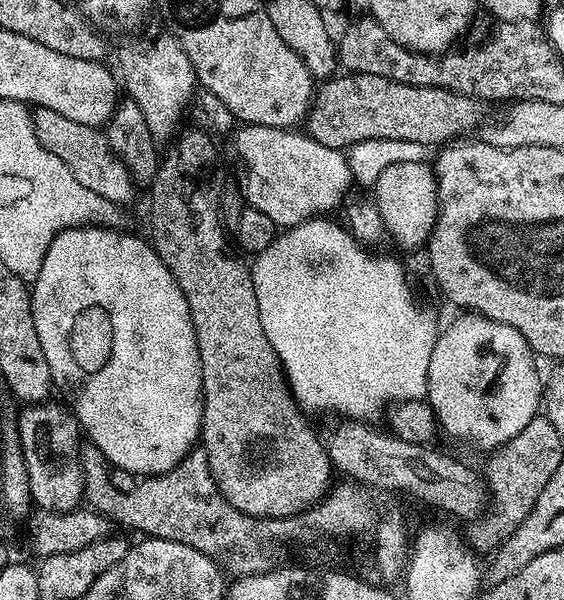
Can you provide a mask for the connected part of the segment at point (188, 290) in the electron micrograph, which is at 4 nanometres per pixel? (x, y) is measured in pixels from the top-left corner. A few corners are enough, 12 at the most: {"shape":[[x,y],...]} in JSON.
{"shape":[[184,126],[150,235],[194,322],[202,447],[239,512],[293,518],[334,465],[228,253],[220,160]]}

